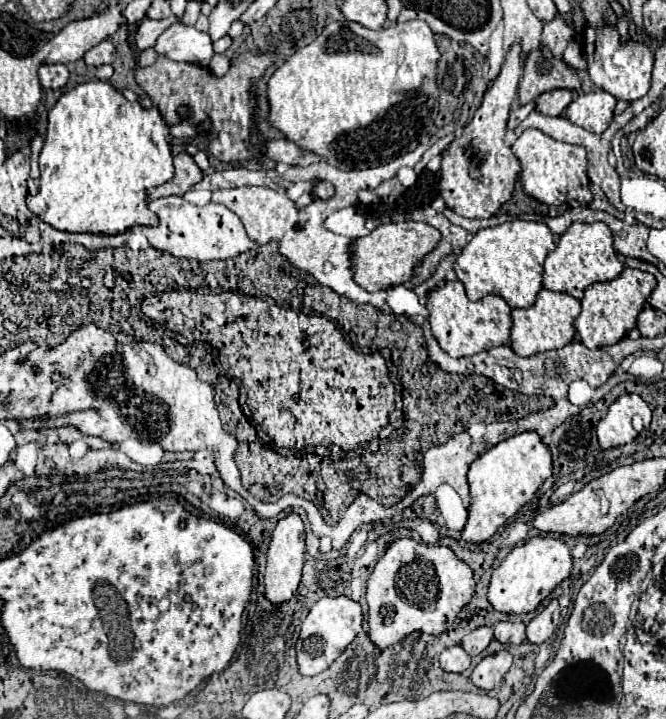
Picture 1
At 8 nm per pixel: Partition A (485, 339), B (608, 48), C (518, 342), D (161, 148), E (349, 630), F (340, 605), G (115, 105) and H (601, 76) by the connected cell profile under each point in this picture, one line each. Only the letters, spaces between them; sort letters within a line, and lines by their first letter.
A
B H
C
D G
E F

